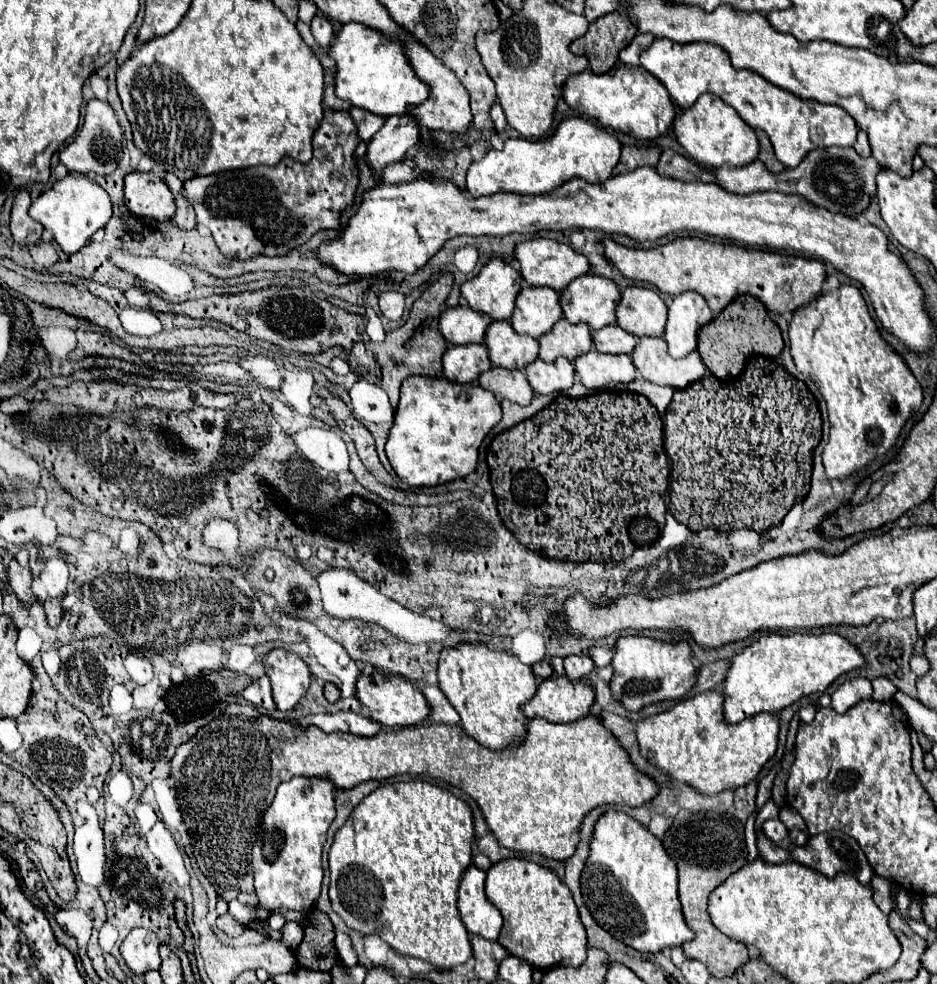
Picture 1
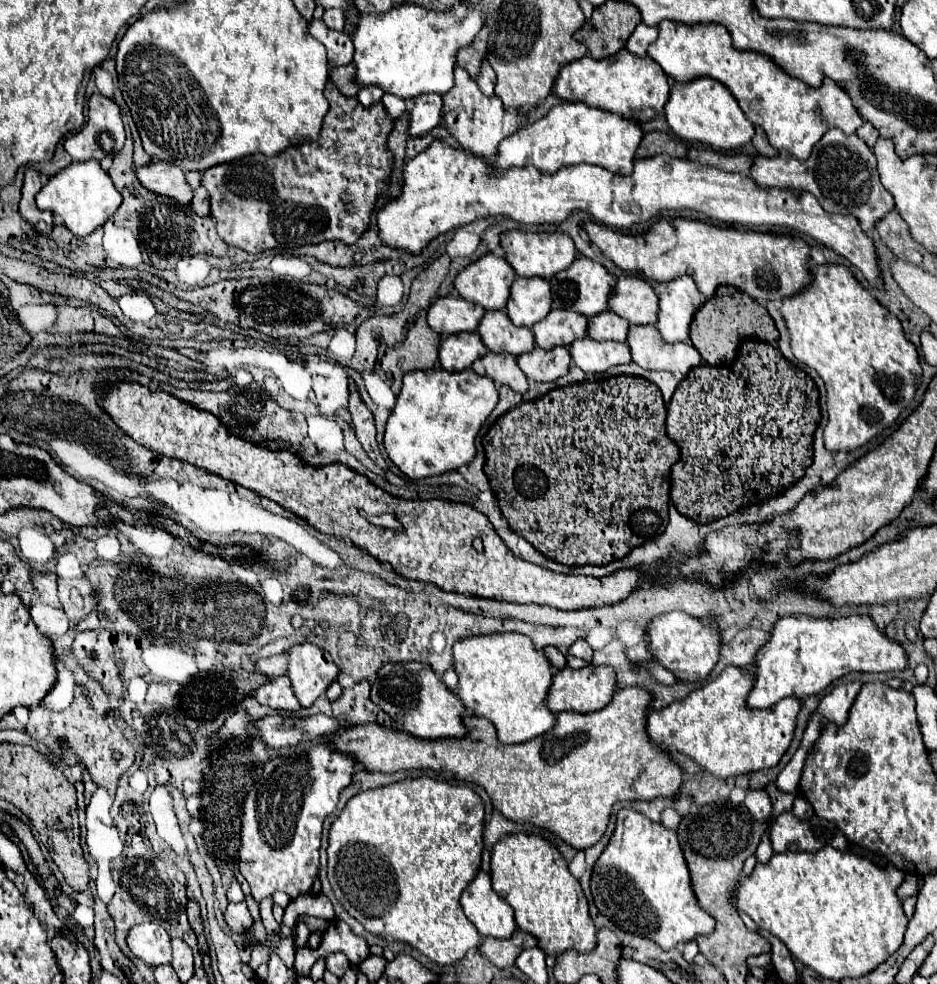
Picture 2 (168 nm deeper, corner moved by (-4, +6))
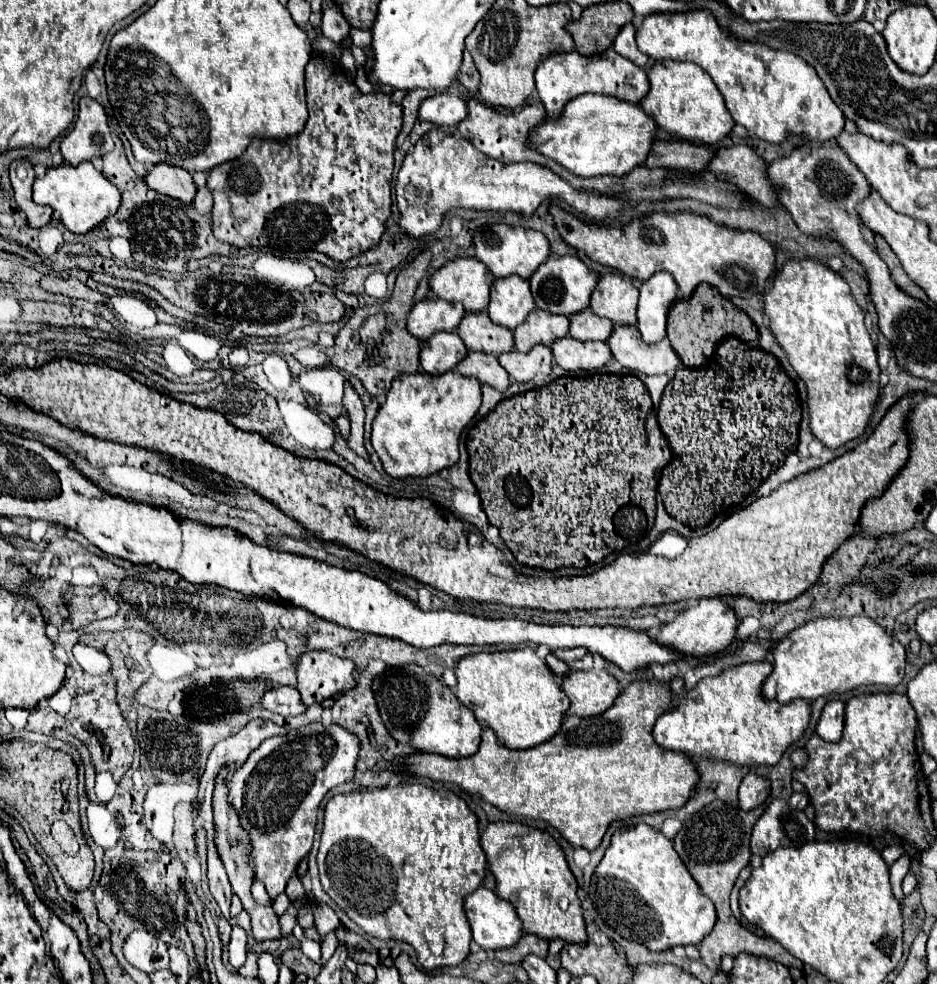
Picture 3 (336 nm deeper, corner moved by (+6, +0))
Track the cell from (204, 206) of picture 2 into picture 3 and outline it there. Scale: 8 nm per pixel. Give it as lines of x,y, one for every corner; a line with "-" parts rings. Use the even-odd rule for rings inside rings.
207,188
197,190
197,196
195,196
195,200
193,200
193,206
195,206
195,210
197,210
201,216
207,216
207,214
211,212
211,204
213,204
211,192
209,192

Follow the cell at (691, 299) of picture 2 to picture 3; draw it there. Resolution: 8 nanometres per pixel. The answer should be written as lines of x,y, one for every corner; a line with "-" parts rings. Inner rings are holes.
657,272
639,290
637,328
647,344
655,344
667,336
667,314
679,298
679,288
669,272

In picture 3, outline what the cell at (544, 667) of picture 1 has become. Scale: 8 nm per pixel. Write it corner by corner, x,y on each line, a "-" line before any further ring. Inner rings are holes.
547,654
545,662
547,662
549,670
551,670
553,674
557,674
557,676
565,676
565,674
569,672
569,666
567,666
563,660
557,660
553,654

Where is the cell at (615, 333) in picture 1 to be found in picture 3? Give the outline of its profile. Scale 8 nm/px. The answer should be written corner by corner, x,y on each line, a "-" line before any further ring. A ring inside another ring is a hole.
585,308
583,312
577,312
571,316
571,328
569,334
577,340
601,340
605,342
613,332
613,322
607,318
601,318
593,314
591,308

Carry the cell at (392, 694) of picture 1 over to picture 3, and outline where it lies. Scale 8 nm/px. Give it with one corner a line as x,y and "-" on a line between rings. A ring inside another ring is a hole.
415,664
387,668
373,680
371,690
383,724
395,740
405,742
415,750
443,754
449,758
465,758
477,752
481,724
471,716
469,708
463,708
459,700
455,700
453,692
443,682
427,674
423,668

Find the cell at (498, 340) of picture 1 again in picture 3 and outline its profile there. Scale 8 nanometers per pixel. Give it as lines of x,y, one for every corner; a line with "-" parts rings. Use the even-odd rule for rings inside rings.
473,312
467,314
459,328
457,334
463,338
465,346
475,352
487,352
487,354
503,354
511,352
513,346
513,332
505,326
497,326
491,322
487,312

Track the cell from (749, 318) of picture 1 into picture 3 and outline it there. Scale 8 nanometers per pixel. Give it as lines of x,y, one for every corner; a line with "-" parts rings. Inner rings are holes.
699,284
689,300
677,300
677,304
671,306
667,320
667,338
671,340
671,346
679,354
681,362
689,368
703,366
709,358
713,358
719,340
733,334
737,338
743,338
745,342
759,340
759,330
755,322
741,308
735,308
729,298
721,296
721,292
709,284

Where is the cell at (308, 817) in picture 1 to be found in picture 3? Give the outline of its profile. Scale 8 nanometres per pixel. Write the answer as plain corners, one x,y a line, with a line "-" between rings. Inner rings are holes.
311,724
291,730
289,736
267,738
255,752
251,752
247,762
233,774
229,782
229,804
235,808
241,828
249,834
251,842
249,864
253,866
255,880
265,884
271,900
275,900
275,896
285,892
285,886
295,874
299,862
309,854
319,804
331,788
345,784
353,778
357,754
359,754
359,740
351,736
351,732
347,732
345,728
339,728
337,724
331,724
327,728
323,728
321,724

